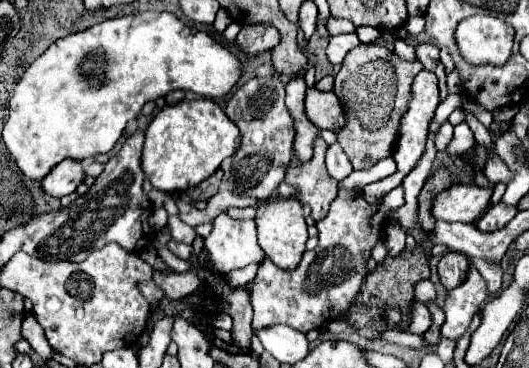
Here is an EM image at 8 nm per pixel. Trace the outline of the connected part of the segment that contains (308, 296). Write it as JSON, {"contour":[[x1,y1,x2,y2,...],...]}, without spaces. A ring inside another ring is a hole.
{"contour":[[450,94,444,102,438,104,434,118,430,120,424,154,402,182,405,190,405,204,402,207,392,210,382,202,368,204,360,192,340,188,336,200,330,206,328,216,316,222,318,246,310,252,304,252,300,264,294,270,282,270,274,266,270,260,262,262,256,278,244,286,250,294,250,304,254,308,254,330,260,330,262,326,288,324,300,332,308,332,320,328,328,320,336,320,348,314,348,310,358,300,364,278,368,276,366,262,376,242,382,240,382,230,386,222,398,222,406,234,418,232,418,196,424,180,432,172,432,162,436,158,434,136,458,106,462,106,462,94]]}

